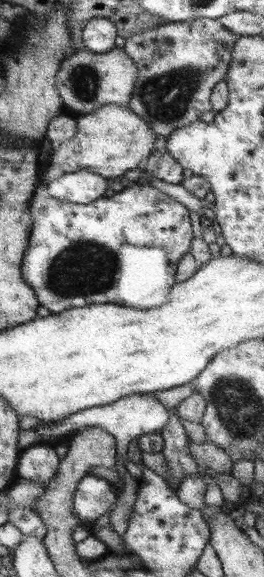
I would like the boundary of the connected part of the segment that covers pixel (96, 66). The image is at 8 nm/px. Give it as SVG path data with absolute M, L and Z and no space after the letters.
M114 46L108 53L82 49L60 63L55 88L59 91L65 111L77 116L92 113L102 105L128 105L136 80L138 65L124 48Z

